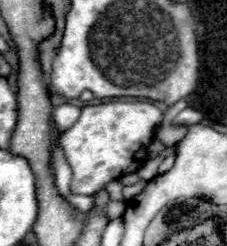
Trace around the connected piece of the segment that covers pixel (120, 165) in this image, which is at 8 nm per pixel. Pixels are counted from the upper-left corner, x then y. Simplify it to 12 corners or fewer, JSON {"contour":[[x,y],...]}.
{"contour":[[82,107],[60,137],[72,193],[94,195],[144,165],[162,111]]}

